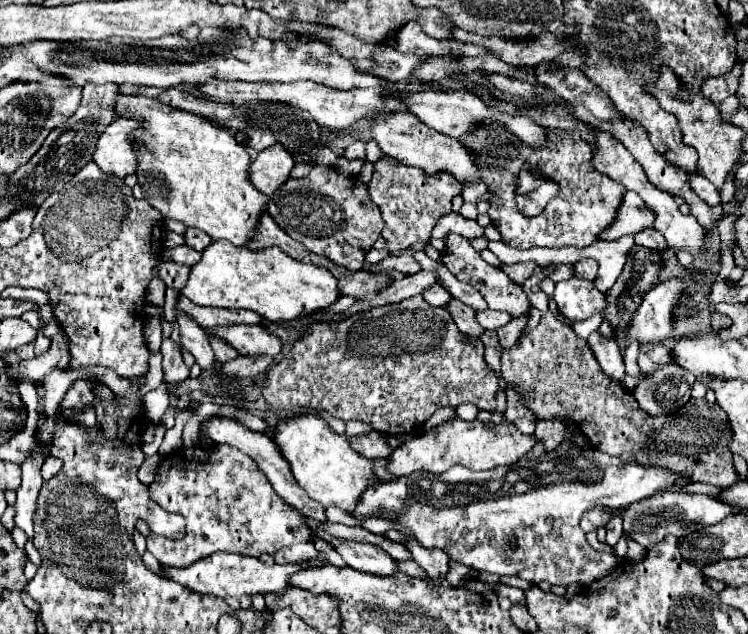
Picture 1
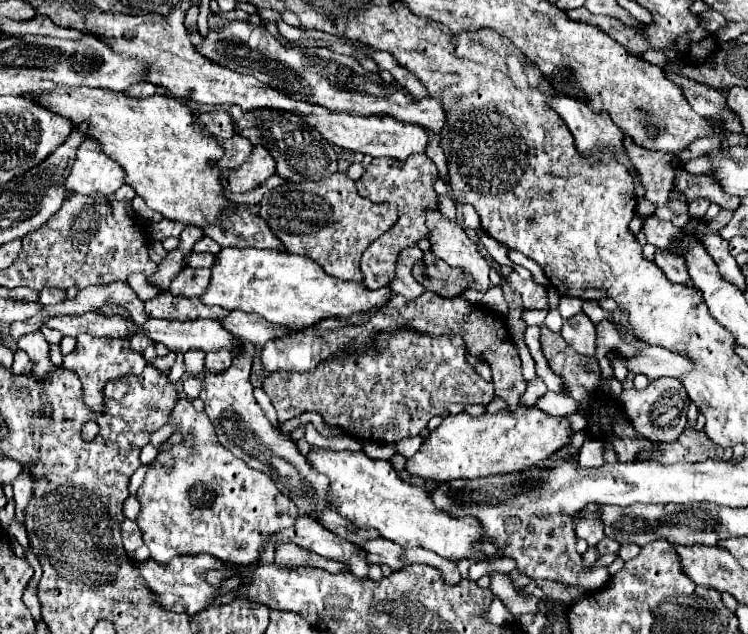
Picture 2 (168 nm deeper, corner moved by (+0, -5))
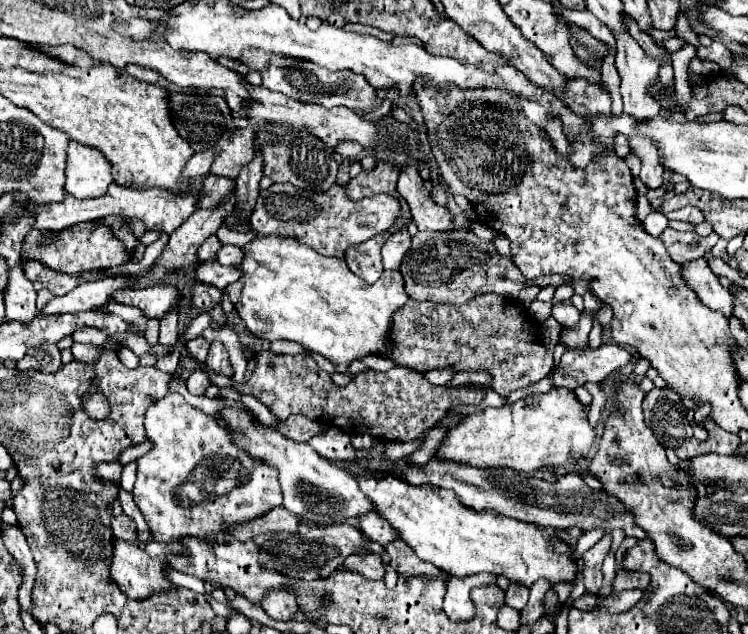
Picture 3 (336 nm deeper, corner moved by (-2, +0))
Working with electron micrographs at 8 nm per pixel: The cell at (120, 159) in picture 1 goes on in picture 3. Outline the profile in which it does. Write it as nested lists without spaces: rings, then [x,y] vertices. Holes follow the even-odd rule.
[[[68,142],[66,152],[66,184],[64,190],[74,198],[98,198],[106,194],[112,184],[110,162],[102,156],[100,150]]]

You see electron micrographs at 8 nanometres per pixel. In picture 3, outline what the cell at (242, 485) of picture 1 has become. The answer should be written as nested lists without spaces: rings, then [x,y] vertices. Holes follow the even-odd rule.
[[[170,392],[146,412],[146,438],[152,442],[152,450],[138,458],[138,478],[132,490],[134,502],[144,514],[152,540],[174,542],[184,536],[210,536],[224,534],[226,524],[238,524],[256,520],[274,506],[282,506],[280,482],[276,478],[276,468],[268,466],[264,460],[256,460],[250,454],[244,454],[236,446],[230,434],[204,412],[186,404],[186,400]]]

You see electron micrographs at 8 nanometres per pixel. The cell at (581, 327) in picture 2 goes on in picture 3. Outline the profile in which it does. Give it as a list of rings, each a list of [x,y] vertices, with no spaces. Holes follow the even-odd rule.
[[[566,300],[560,304],[552,304],[552,318],[556,318],[562,324],[562,328],[574,328],[578,324],[580,312],[570,300]]]

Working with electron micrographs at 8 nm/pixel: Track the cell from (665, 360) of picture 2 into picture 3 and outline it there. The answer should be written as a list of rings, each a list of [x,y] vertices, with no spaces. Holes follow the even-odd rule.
[[[620,346],[566,350],[558,368],[552,370],[552,386],[574,390],[586,382],[600,384],[610,372],[626,366],[630,360],[632,354]]]

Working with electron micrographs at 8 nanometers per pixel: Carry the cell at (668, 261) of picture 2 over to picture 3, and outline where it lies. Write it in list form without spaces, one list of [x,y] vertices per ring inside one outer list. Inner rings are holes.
[[[704,258],[684,264],[682,274],[706,306],[720,310],[726,318],[732,318],[732,294],[720,286],[716,274],[710,270]]]

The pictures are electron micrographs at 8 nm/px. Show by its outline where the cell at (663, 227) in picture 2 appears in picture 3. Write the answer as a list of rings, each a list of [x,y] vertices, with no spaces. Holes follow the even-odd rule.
[[[666,228],[662,232],[662,242],[676,264],[686,264],[710,252],[710,248],[718,242],[718,236],[712,232],[710,236],[702,238],[696,232],[676,232],[672,228]]]

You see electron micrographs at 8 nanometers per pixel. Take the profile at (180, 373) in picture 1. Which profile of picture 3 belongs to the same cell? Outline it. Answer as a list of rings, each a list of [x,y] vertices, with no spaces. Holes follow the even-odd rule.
[[[194,370],[188,376],[186,384],[188,384],[188,392],[190,394],[196,394],[196,396],[202,396],[206,392],[206,388],[210,386],[210,382],[208,382],[208,378],[206,378],[206,374],[202,370]]]

